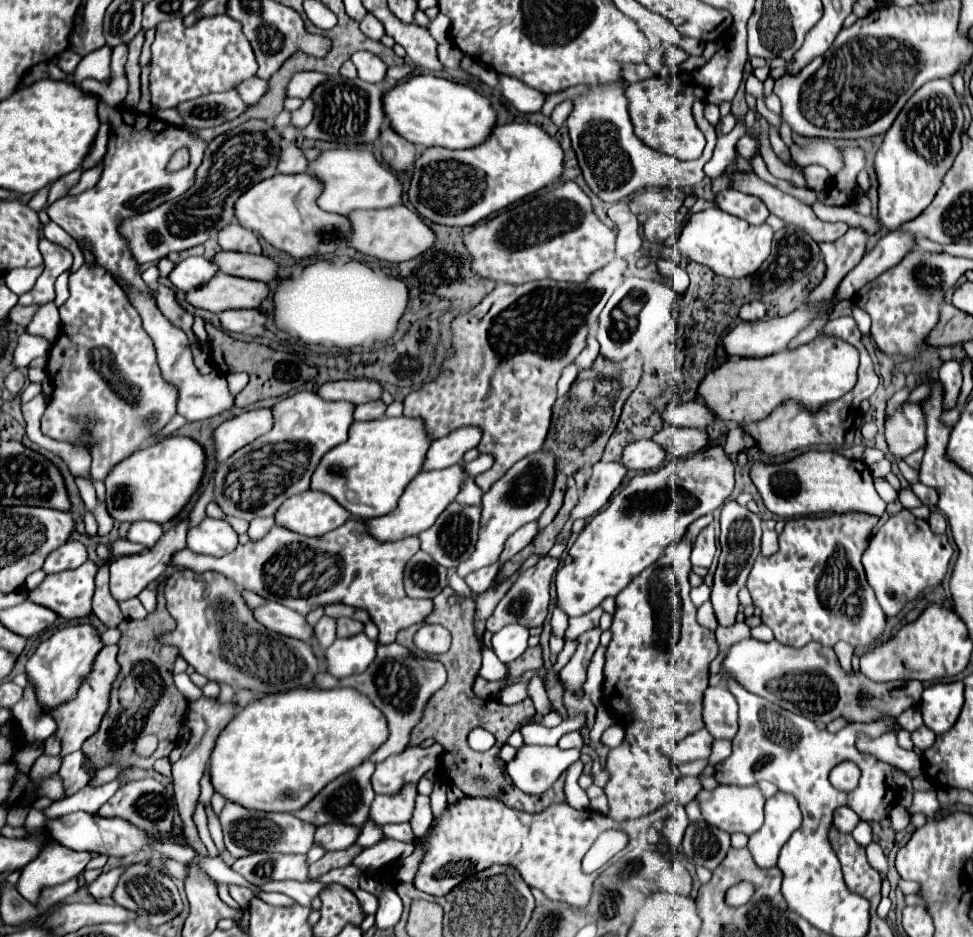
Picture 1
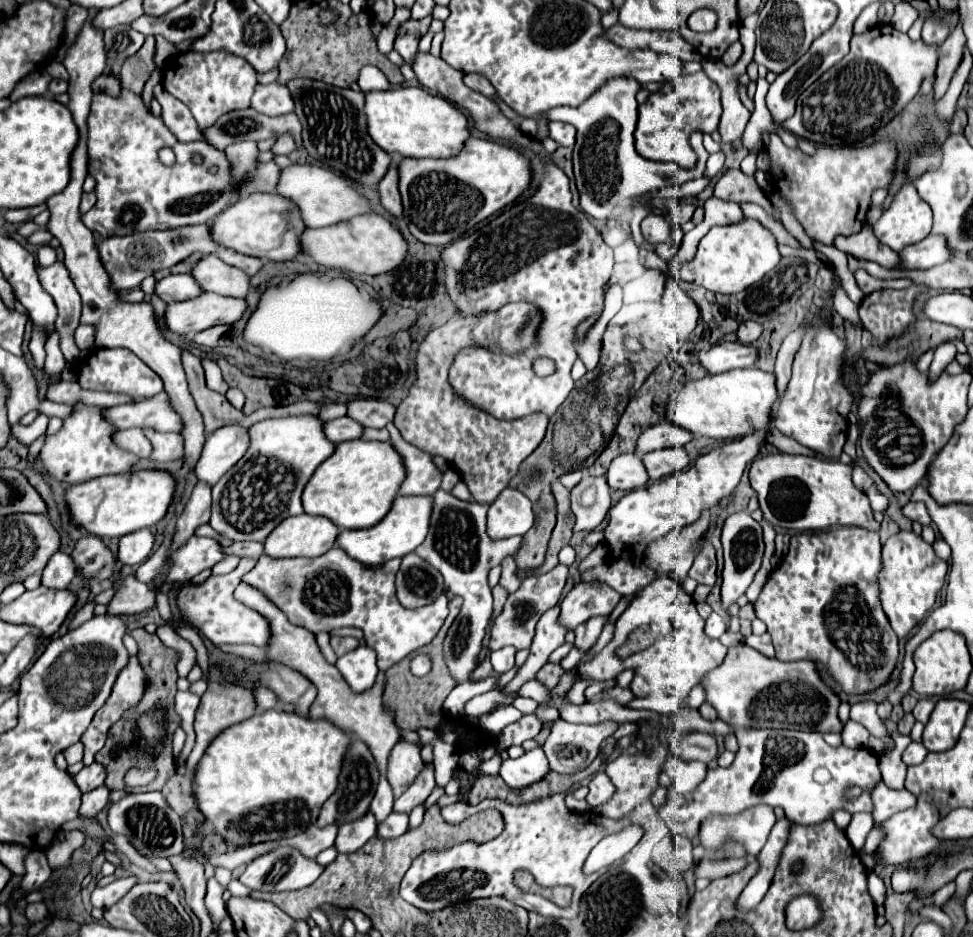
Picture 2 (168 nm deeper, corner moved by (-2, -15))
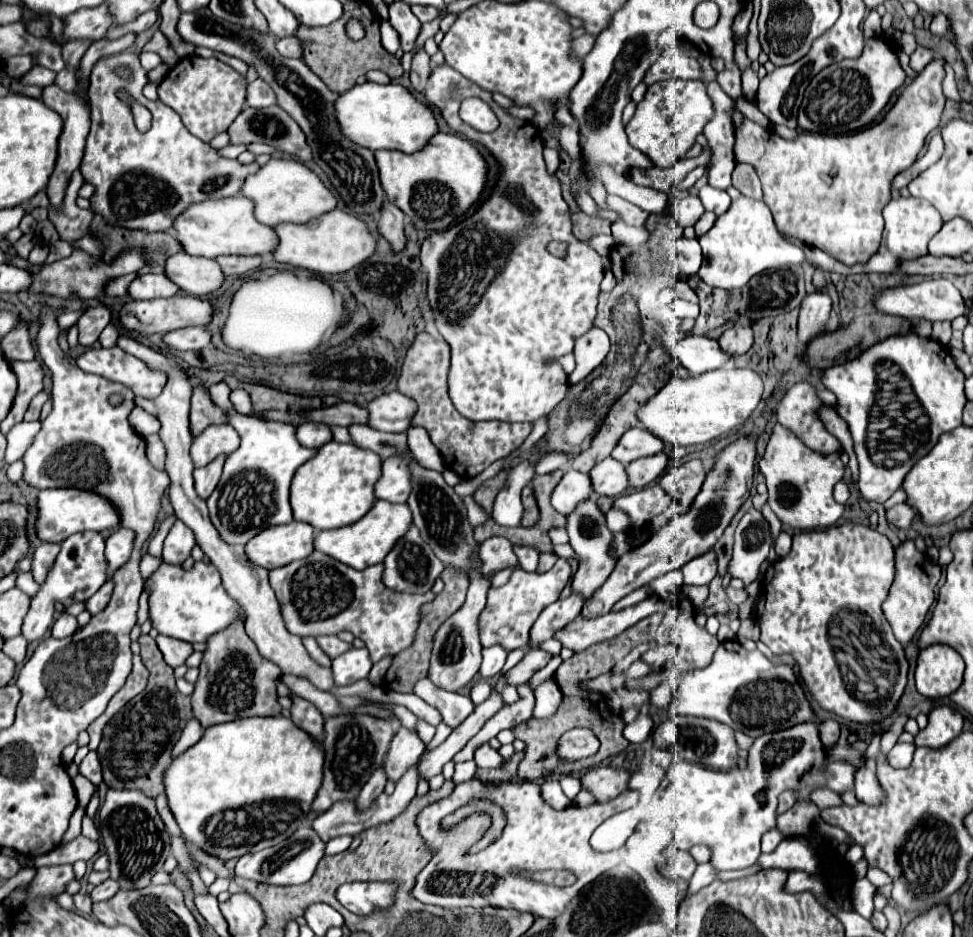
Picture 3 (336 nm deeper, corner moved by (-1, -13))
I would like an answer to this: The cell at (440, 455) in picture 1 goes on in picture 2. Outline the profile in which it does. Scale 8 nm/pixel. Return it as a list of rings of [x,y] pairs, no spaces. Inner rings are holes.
[[[390,422],[386,429],[390,433],[392,447],[396,447],[400,457],[404,457],[406,465],[406,477],[400,485],[398,495],[432,495],[440,487],[442,479],[442,473],[432,463],[432,457],[412,447],[410,443],[404,443],[404,439],[400,439],[400,431],[396,431],[393,422]]]

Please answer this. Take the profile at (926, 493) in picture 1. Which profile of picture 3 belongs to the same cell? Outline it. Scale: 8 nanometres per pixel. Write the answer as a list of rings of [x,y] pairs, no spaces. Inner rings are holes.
[[[901,503],[901,505],[895,505],[891,509],[887,509],[887,521],[899,529],[907,529],[913,525],[913,521],[919,517],[919,513],[907,505],[907,503]]]

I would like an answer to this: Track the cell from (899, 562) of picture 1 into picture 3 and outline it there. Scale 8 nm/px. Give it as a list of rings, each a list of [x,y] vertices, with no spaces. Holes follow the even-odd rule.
[[[905,541],[895,549],[895,581],[883,603],[883,613],[889,621],[895,637],[901,643],[911,641],[913,635],[923,625],[925,615],[935,601],[935,585],[939,583],[939,577],[941,577],[941,567],[937,563],[933,563],[927,555],[919,553],[913,541]]]

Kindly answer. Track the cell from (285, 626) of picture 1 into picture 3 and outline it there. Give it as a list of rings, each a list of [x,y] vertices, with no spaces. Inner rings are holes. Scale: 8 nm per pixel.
[[[161,563],[161,567],[153,573],[145,587],[151,589],[149,617],[153,621],[153,627],[161,635],[183,639],[189,643],[199,643],[207,641],[211,635],[219,631],[225,631],[237,621],[247,621],[243,607],[227,593],[219,569],[211,563],[195,563],[191,571]]]

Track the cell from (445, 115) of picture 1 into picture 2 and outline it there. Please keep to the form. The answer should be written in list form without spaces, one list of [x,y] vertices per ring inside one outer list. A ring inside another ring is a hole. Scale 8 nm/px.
[[[396,87],[390,91],[368,91],[364,95],[364,113],[368,119],[368,133],[372,135],[372,141],[386,153],[398,153],[402,157],[450,157],[456,155],[464,147],[464,141],[470,137],[466,115],[446,99],[430,95],[424,89]]]

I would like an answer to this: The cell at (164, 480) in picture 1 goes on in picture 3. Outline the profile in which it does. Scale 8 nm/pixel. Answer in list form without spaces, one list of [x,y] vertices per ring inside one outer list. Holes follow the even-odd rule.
[[[45,489],[39,493],[37,499],[39,507],[39,519],[37,519],[37,535],[43,541],[51,543],[63,543],[69,535],[81,533],[81,531],[105,531],[105,529],[117,529],[121,513],[119,509],[97,491],[83,491],[83,489]]]

